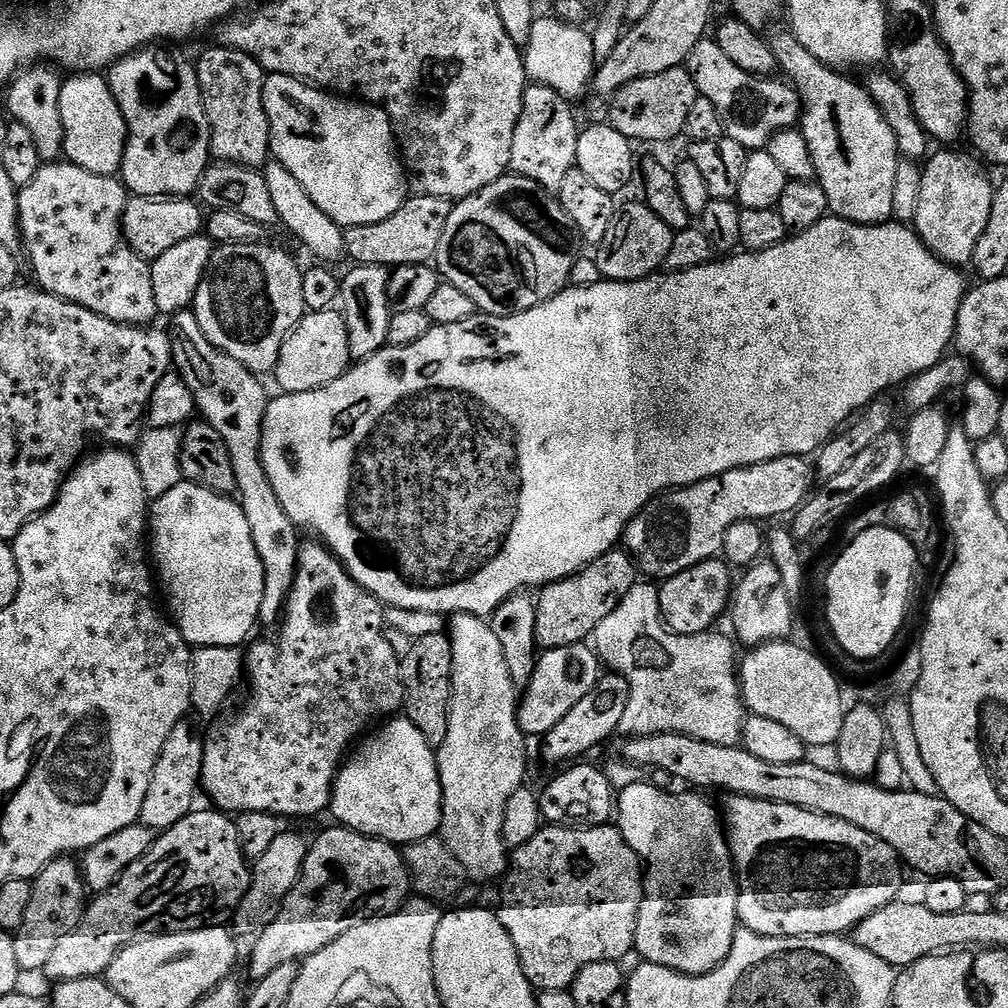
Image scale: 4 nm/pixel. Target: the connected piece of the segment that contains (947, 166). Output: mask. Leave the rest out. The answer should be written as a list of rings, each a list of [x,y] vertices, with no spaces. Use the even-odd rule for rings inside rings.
[[[944,148],[940,151],[942,152],[936,154],[934,152],[921,169],[922,189],[919,194],[917,213],[912,224],[923,243],[943,263],[962,268],[971,263],[974,247],[985,233],[990,210],[993,208],[995,185],[986,172],[987,167],[975,155],[972,157],[962,152],[954,152],[956,150],[952,148]]]

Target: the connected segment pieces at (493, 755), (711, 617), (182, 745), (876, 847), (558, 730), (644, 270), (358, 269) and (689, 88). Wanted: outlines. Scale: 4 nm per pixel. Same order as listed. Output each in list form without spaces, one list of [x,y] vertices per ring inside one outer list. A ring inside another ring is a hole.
[[[461,612],[451,617],[452,632],[452,697],[448,711],[446,742],[436,752],[436,765],[442,786],[442,822],[439,835],[445,846],[464,867],[469,881],[496,880],[507,873],[510,849],[504,843],[502,818],[506,818],[506,802],[510,794],[517,792],[525,783],[524,771],[528,768],[526,737],[520,729],[518,715],[518,686],[506,670],[506,654],[502,654],[502,642],[494,634],[487,619]]]
[[[723,559],[704,560],[698,566],[690,566],[690,570],[682,570],[682,574],[674,574],[669,580],[659,585],[660,613],[669,632],[678,636],[697,636],[709,631],[720,615],[727,613],[730,601],[734,596],[733,569]]]
[[[180,721],[171,731],[170,738],[162,748],[162,754],[155,763],[154,774],[151,775],[150,790],[146,792],[146,799],[140,811],[139,821],[144,827],[153,832],[168,831],[182,818],[191,813],[196,804],[194,798],[198,796],[200,788],[201,767],[204,765],[204,745],[202,740],[196,739],[189,721]]]
[[[729,795],[728,812],[726,808],[726,835],[728,838],[728,848],[732,851],[732,862],[736,873],[736,882],[740,886],[738,896],[738,920],[743,927],[757,932],[763,936],[839,936],[851,933],[852,929],[858,927],[870,914],[882,910],[887,904],[897,903],[900,892],[900,868],[902,861],[882,838],[874,838],[874,834],[866,834],[858,826],[850,822],[842,822],[838,818],[830,818],[822,814],[814,814],[810,810],[802,810],[798,806],[786,806],[785,804],[775,804],[766,802],[758,798],[749,796]]]
[[[619,674],[605,675],[596,688],[590,690],[590,694],[586,694],[586,698],[582,698],[582,702],[578,702],[578,706],[574,706],[574,710],[566,714],[566,718],[562,718],[562,722],[558,722],[542,737],[545,758],[552,764],[564,766],[569,762],[576,762],[587,757],[584,755],[591,748],[598,747],[603,740],[610,739],[612,735],[615,737],[619,733],[622,718],[627,715],[627,679]]]
[[[643,202],[628,204],[617,211],[606,238],[595,249],[594,258],[598,262],[601,277],[618,282],[644,280],[659,273],[664,268],[666,254],[670,254],[670,245],[674,242],[674,230],[654,214]]]
[[[362,264],[351,269],[353,272],[343,273],[340,281],[339,303],[344,304],[342,315],[348,331],[350,357],[359,362],[370,358],[388,344],[390,334],[390,318],[393,307],[388,300],[389,269],[373,264]]]
[[[687,67],[662,70],[662,74],[650,74],[650,78],[638,78],[622,86],[622,90],[611,97],[609,104],[612,105],[608,108],[606,120],[614,130],[618,130],[618,134],[630,141],[645,140],[648,144],[660,144],[683,133],[686,117],[694,107],[697,95],[696,83]]]

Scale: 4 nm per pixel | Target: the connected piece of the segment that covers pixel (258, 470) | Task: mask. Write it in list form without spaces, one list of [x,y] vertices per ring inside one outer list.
[[[195,311],[177,312],[171,317],[170,324],[175,371],[179,372],[196,400],[199,415],[220,435],[220,441],[230,454],[236,479],[235,495],[246,514],[246,522],[250,522],[258,558],[262,558],[264,593],[259,623],[279,625],[294,586],[302,539],[290,514],[282,510],[282,502],[278,502],[278,494],[274,494],[274,486],[270,486],[270,478],[260,458],[260,426],[265,423],[264,412],[269,408],[270,400],[257,373],[246,370],[242,362],[234,362],[234,358],[215,348],[206,334],[202,334]]]

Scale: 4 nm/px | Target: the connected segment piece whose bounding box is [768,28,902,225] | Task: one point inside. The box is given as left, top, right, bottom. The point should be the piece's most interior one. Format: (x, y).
(856, 157)

